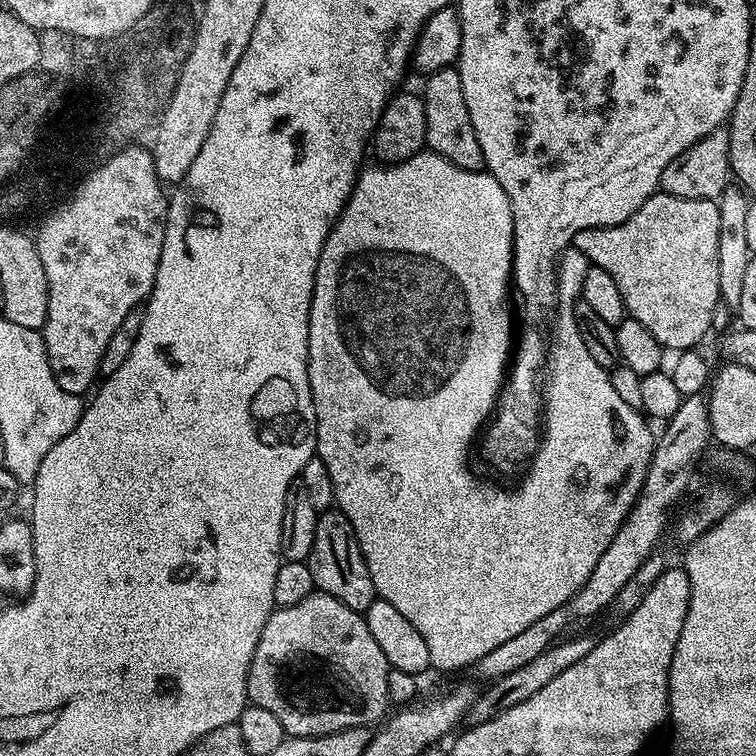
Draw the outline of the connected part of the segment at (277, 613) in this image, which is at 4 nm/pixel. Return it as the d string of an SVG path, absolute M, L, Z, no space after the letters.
M317 591L313 595L302 598L297 604L291 604L285 608L276 608L270 614L266 626L262 626L262 638L258 638L258 646L254 650L254 658L250 662L250 670L248 671L248 699L251 703L262 706L262 710L270 710L270 714L274 714L274 718L278 718L278 722L282 722L284 731L289 737L329 736L347 728L376 726L385 719L386 713L389 711L387 708L390 708L388 691L386 690L388 670L386 654L382 654L378 642L374 642L374 634L370 634L370 626L366 626L363 615L350 610L350 606L342 606L342 602L338 602L338 598Z

